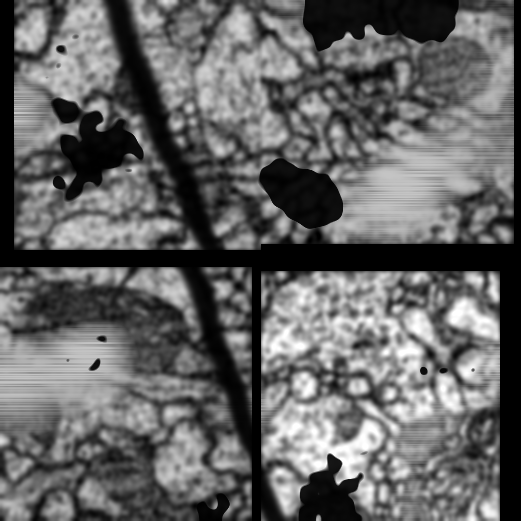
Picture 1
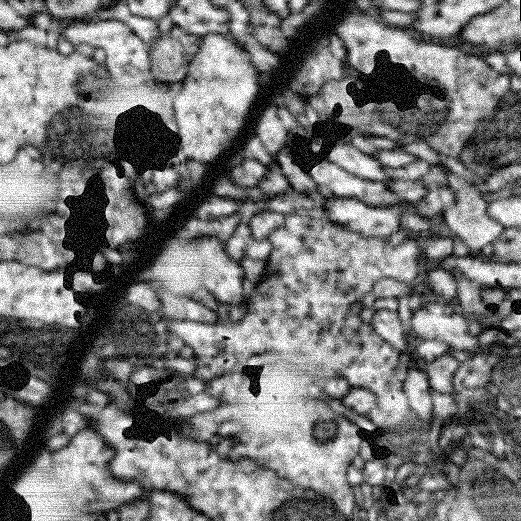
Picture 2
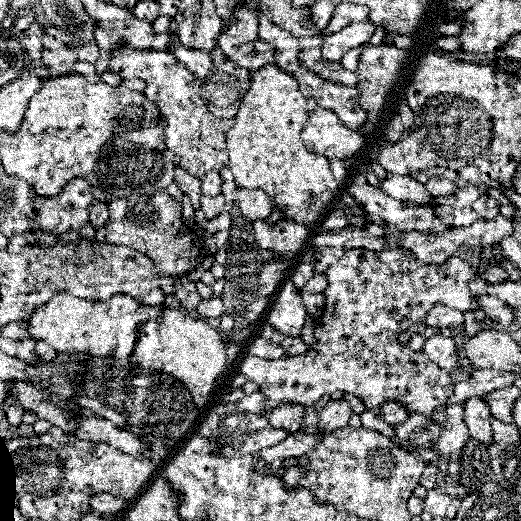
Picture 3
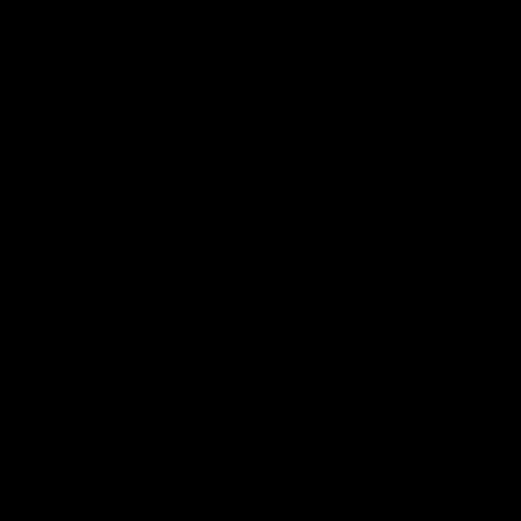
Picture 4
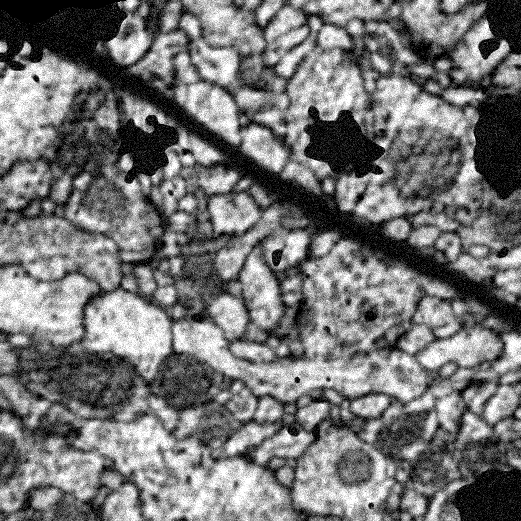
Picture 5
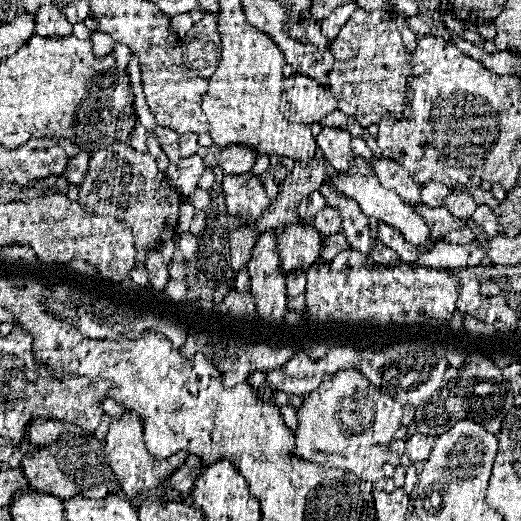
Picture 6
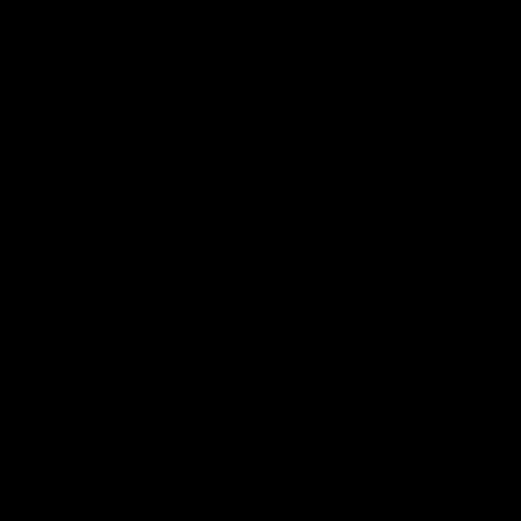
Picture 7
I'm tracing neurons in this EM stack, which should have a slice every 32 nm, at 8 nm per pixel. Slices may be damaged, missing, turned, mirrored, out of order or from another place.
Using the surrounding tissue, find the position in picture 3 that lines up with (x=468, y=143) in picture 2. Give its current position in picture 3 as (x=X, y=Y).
(x=517, y=169)

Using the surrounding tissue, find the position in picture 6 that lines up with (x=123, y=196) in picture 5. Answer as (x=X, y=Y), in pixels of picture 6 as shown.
(x=138, y=176)

